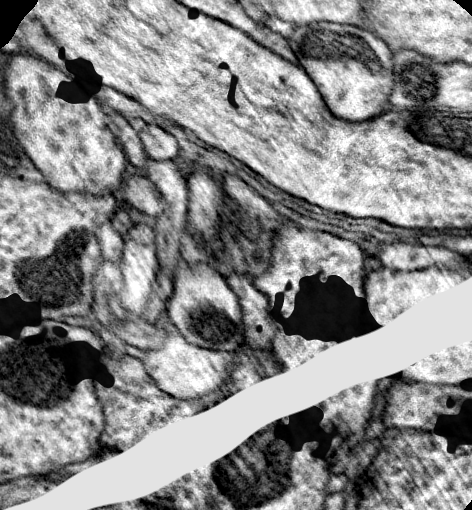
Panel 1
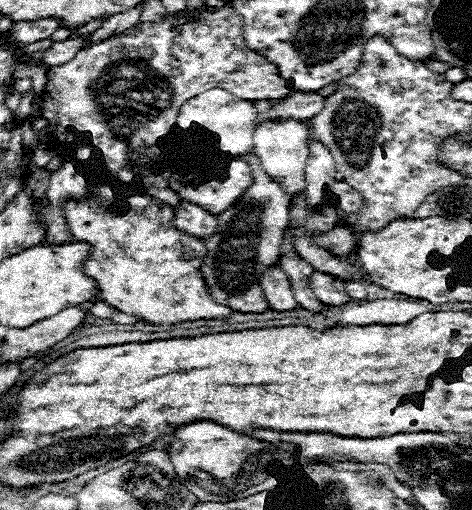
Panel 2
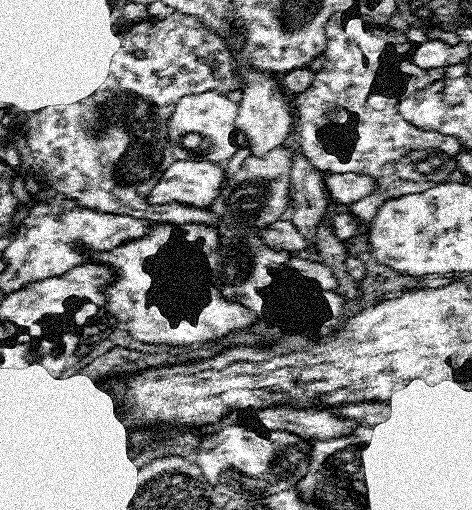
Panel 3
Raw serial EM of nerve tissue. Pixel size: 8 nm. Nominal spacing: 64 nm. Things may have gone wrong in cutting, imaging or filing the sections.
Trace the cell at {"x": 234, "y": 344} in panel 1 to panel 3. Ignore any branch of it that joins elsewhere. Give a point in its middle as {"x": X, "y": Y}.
{"x": 197, "y": 183}

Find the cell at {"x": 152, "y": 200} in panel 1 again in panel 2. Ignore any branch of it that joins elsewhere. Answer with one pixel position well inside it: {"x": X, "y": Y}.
{"x": 341, "y": 242}

